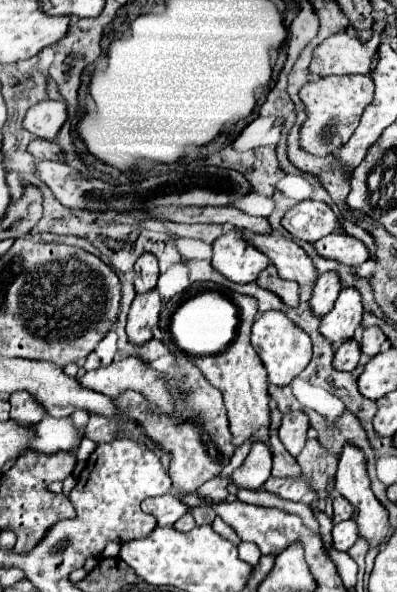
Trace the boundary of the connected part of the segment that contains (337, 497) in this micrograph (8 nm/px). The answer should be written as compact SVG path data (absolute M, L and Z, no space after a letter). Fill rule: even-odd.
M334 494L334 522L344 522L354 516L354 508L342 494Z

